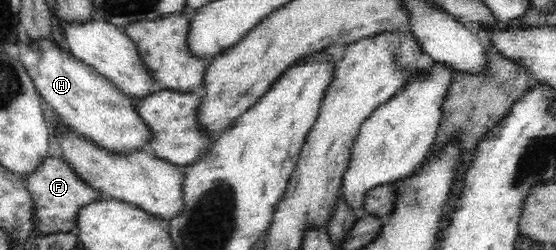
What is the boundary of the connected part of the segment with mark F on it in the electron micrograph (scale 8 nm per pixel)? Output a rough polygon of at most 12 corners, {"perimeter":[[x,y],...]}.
{"perimeter":[[63,159],[24,177],[35,231],[67,232],[102,194]]}

